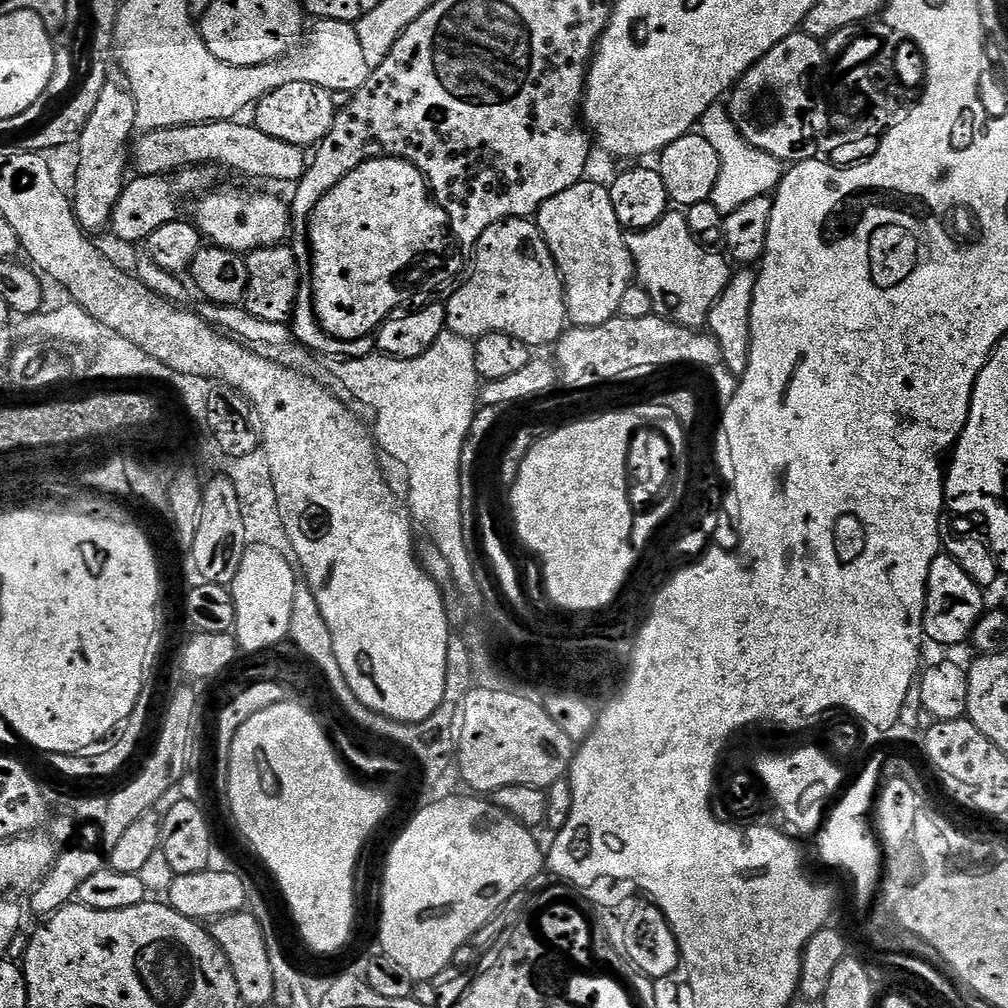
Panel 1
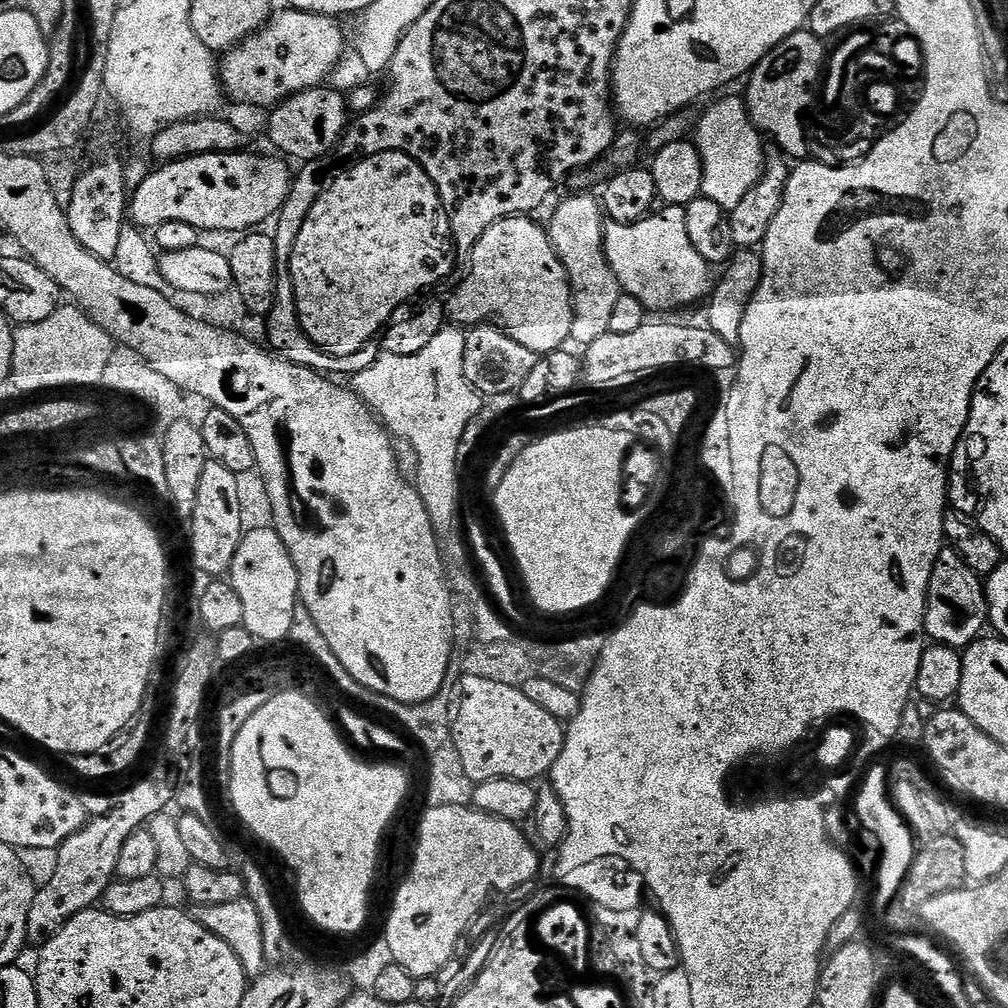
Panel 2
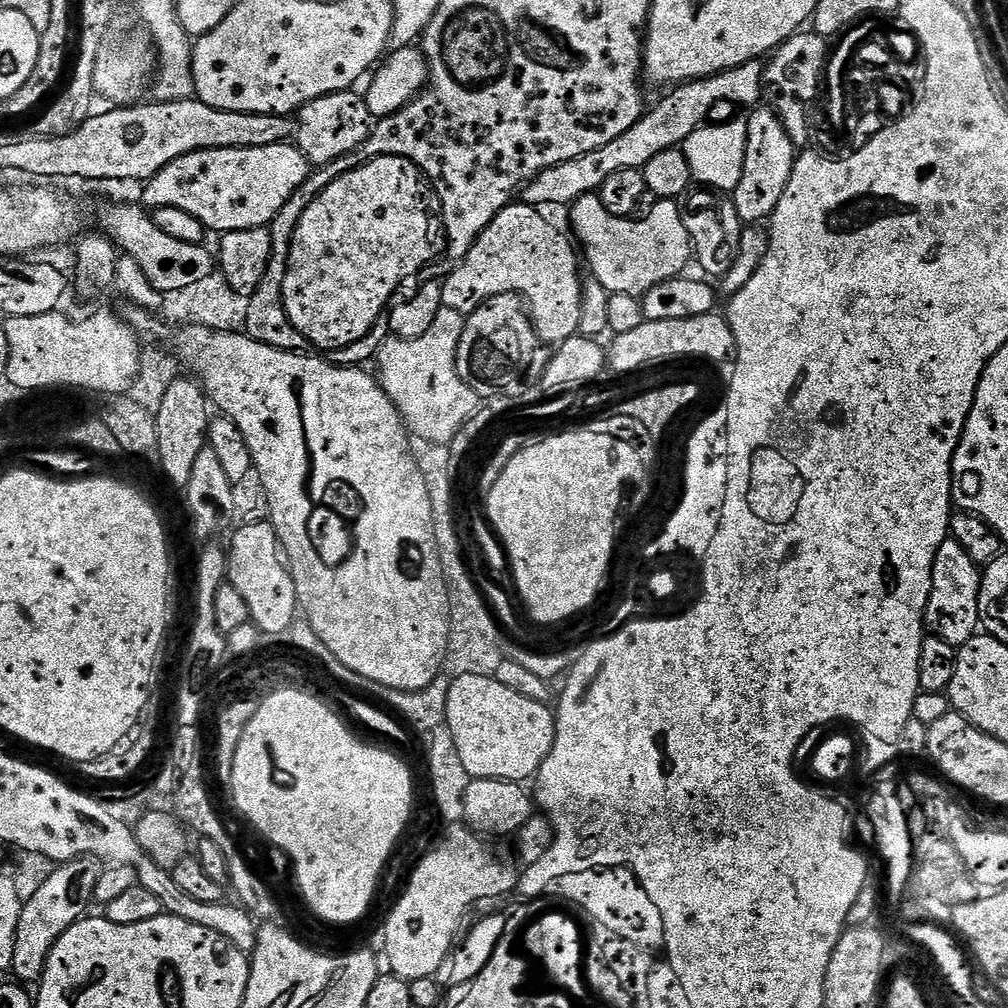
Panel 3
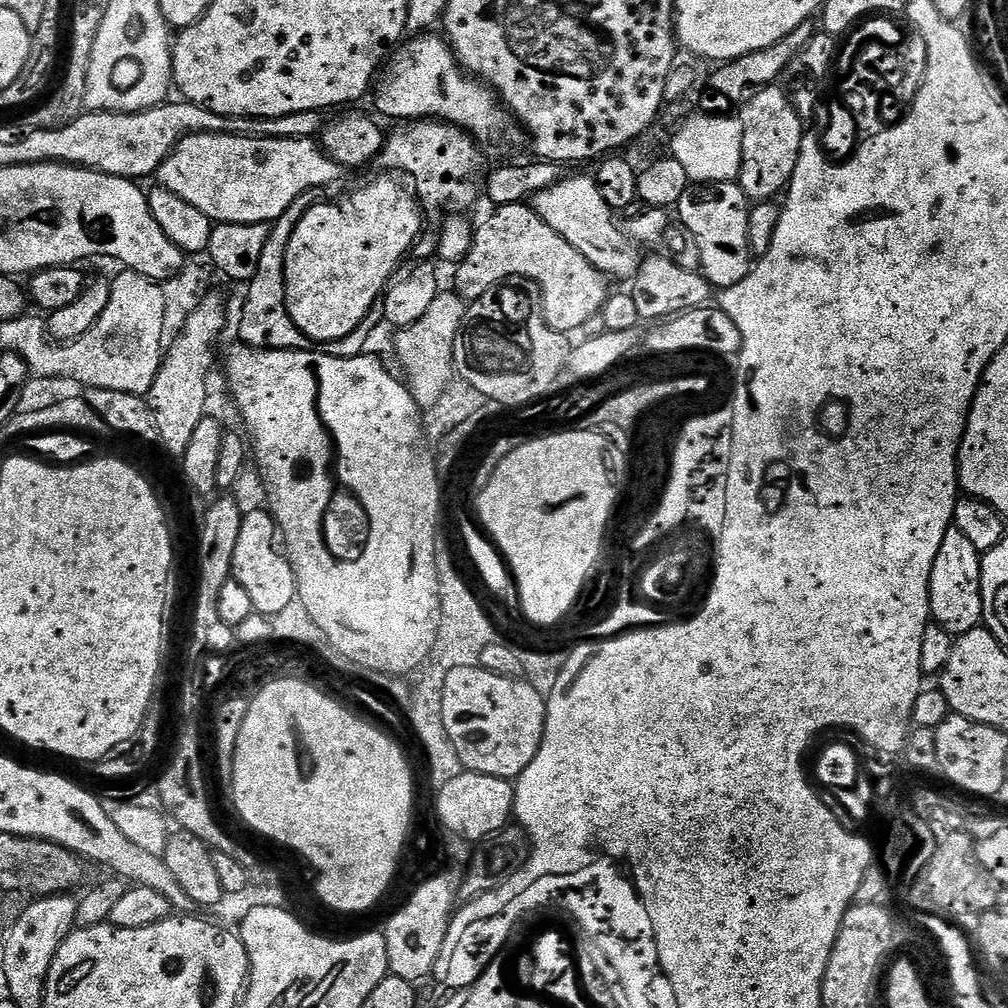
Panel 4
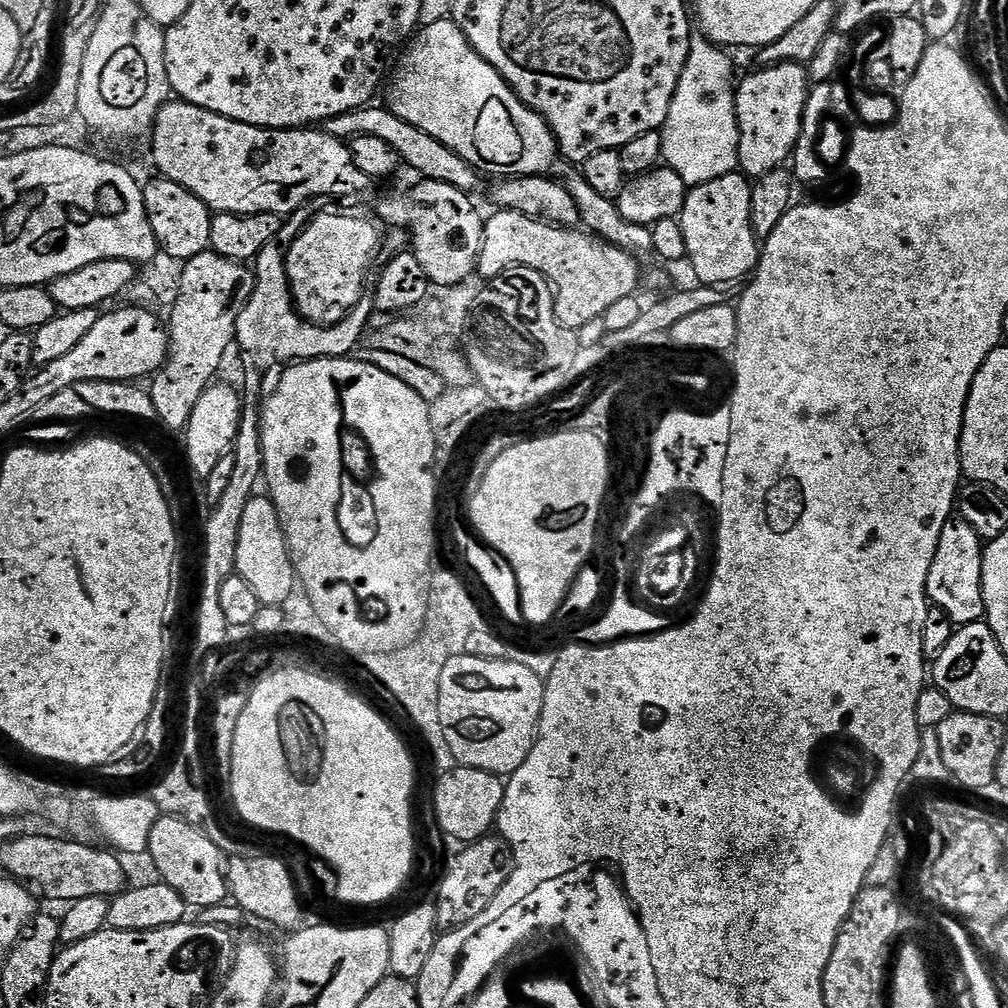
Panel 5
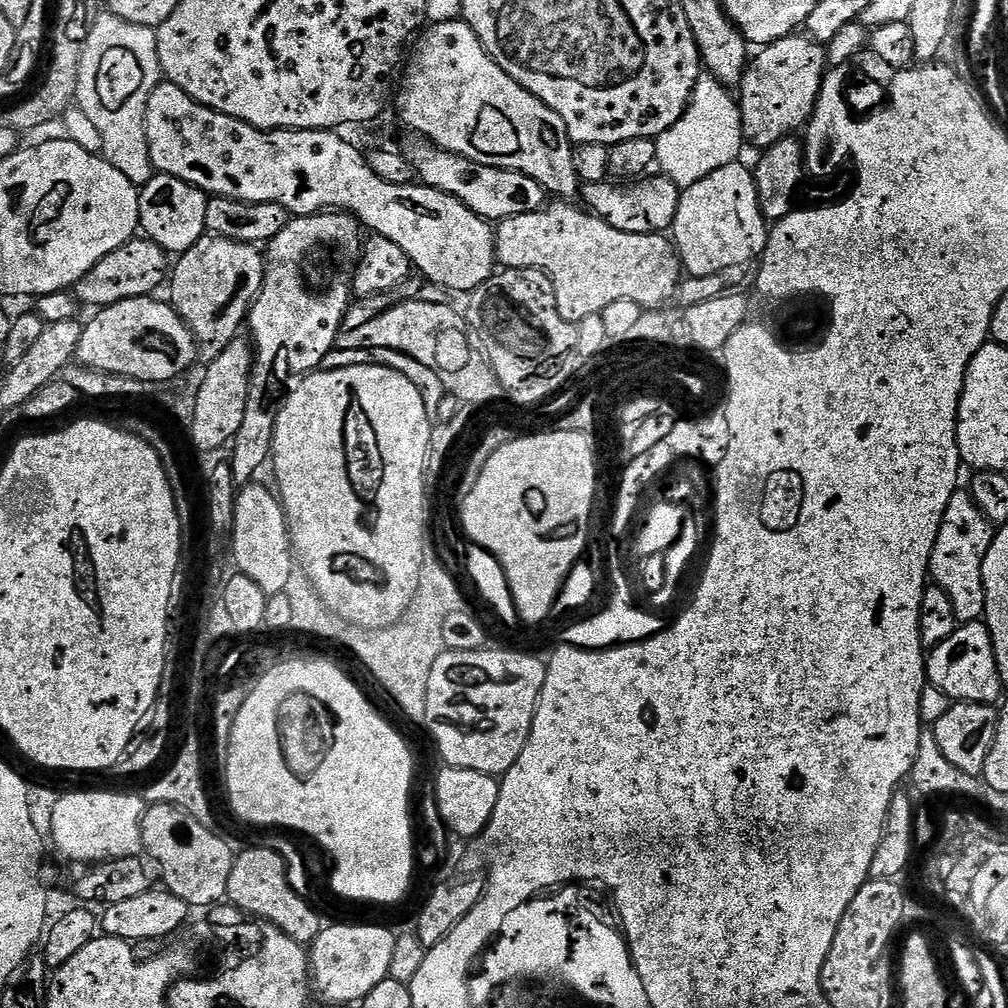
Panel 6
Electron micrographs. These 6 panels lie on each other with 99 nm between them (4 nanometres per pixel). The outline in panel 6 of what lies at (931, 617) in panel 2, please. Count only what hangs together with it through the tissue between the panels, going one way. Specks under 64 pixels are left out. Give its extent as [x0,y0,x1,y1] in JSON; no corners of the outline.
[928,490,994,624]

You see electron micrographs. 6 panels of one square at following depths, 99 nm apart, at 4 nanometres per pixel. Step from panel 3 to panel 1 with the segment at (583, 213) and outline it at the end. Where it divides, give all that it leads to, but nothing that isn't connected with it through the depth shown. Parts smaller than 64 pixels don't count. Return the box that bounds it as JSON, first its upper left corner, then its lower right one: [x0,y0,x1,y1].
[626,210,733,329]

